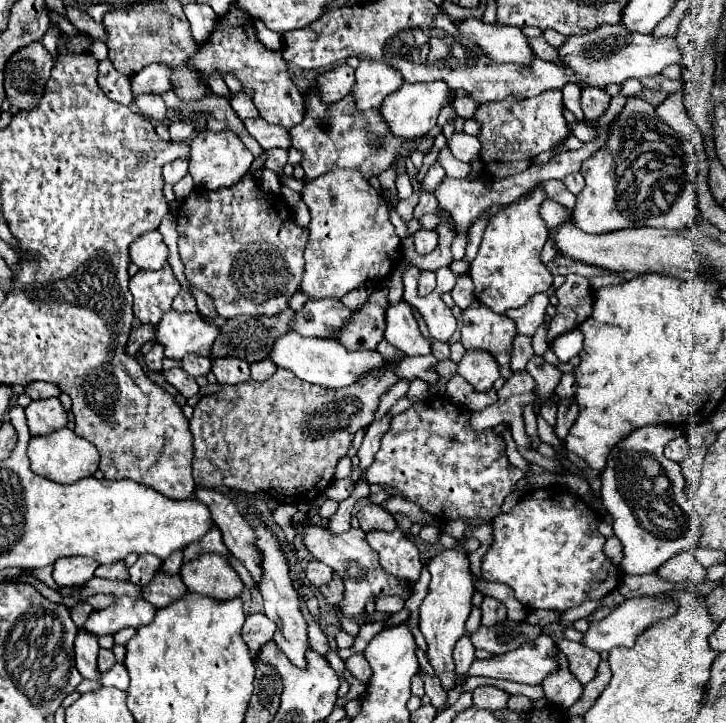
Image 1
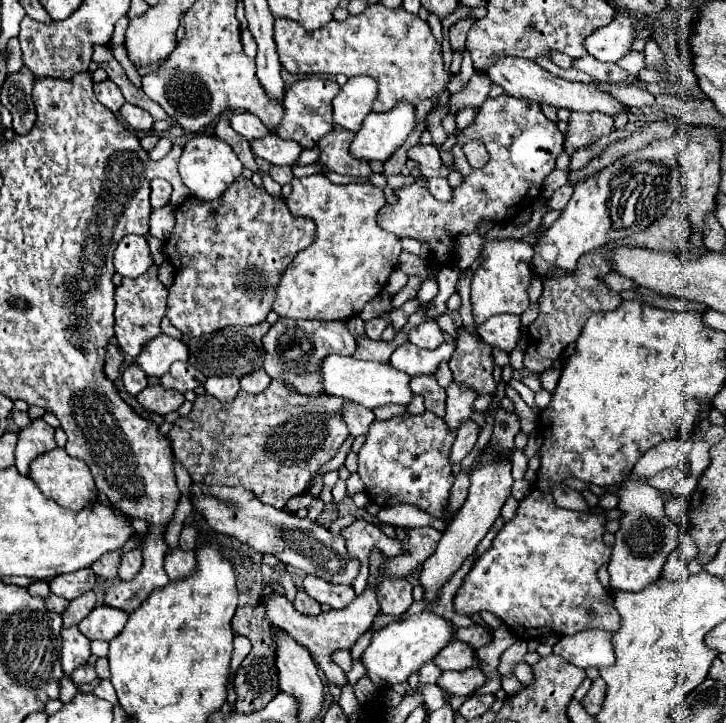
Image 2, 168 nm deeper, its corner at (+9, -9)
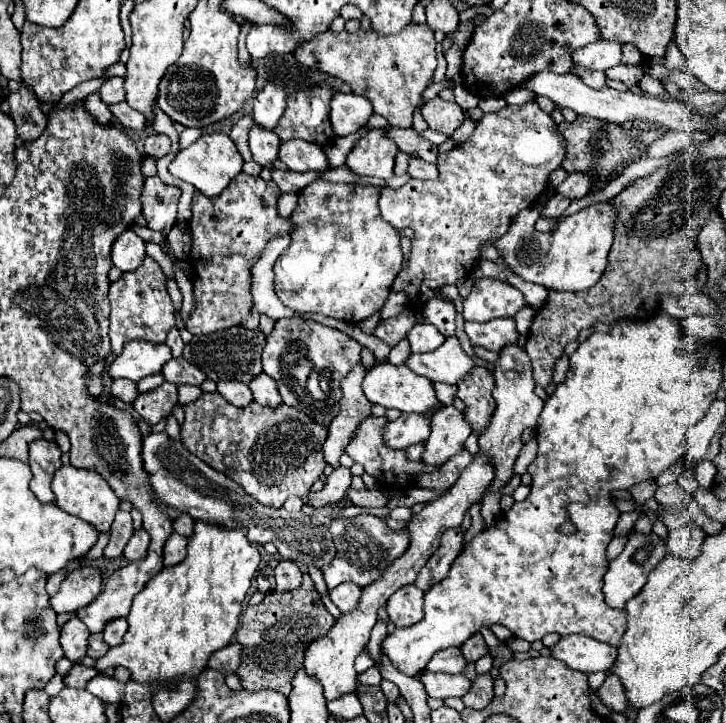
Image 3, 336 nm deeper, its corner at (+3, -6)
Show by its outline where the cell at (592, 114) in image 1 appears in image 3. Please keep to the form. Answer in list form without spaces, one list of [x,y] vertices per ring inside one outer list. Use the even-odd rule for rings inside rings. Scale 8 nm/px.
[[[578,115],[578,119],[574,123],[562,121],[558,125],[558,133],[562,133],[562,137],[566,139],[566,157],[560,167],[568,173],[590,175],[592,187],[600,181],[610,179],[618,165],[622,165],[626,161],[638,161],[640,157],[646,155],[646,145],[636,143],[638,135],[642,133],[642,129],[636,129],[636,127],[632,127],[630,131],[624,131],[620,125]]]

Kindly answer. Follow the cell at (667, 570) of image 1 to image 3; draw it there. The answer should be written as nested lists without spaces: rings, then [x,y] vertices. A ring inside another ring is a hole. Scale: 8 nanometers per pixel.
[[[690,523],[690,525],[684,525],[676,531],[670,531],[668,533],[668,541],[666,541],[666,547],[668,547],[668,553],[674,555],[674,557],[698,557],[700,549],[702,549],[702,543],[704,543],[704,537],[706,533]]]

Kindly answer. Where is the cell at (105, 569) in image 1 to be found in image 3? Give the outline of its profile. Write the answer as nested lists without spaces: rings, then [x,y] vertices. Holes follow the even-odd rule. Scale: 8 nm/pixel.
[[[118,511],[116,519],[114,519],[114,525],[110,529],[110,541],[108,541],[106,549],[104,549],[104,555],[110,557],[110,559],[118,559],[122,555],[124,545],[132,537],[132,531],[134,531],[134,527],[132,527],[130,513]]]

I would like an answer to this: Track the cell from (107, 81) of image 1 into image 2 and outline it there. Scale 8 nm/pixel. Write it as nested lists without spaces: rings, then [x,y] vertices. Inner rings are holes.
[[[108,78],[104,82],[96,82],[94,84],[94,94],[98,98],[100,104],[104,104],[108,110],[112,110],[114,114],[118,114],[118,110],[122,108],[122,104],[126,102],[120,88]]]

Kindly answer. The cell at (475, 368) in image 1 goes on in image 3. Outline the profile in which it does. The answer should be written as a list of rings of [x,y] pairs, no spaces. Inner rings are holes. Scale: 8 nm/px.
[[[444,405],[432,415],[432,435],[426,441],[426,451],[422,461],[428,465],[440,467],[452,455],[464,449],[464,441],[470,435],[470,425],[466,425],[462,411]]]

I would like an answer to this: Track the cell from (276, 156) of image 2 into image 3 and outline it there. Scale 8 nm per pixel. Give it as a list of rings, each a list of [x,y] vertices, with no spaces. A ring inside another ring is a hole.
[[[290,139],[280,145],[278,153],[280,161],[288,165],[288,169],[304,173],[304,171],[326,171],[330,169],[328,157],[320,145],[302,141],[302,139]]]

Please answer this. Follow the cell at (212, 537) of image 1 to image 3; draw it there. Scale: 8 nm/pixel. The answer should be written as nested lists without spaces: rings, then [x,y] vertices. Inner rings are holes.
[[[182,513],[182,515],[178,515],[178,517],[172,519],[172,525],[174,525],[176,533],[180,533],[184,537],[190,537],[192,535],[192,527],[194,527],[194,519],[190,515]]]

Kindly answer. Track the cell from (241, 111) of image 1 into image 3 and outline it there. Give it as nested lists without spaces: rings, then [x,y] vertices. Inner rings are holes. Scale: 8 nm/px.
[[[254,125],[250,129],[250,153],[252,159],[256,163],[260,163],[262,167],[272,165],[278,159],[278,147],[280,147],[280,139],[274,131],[264,131],[258,129],[258,125]]]

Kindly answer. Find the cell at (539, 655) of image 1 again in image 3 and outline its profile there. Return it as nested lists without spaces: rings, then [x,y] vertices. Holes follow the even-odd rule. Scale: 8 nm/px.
[[[424,671],[420,677],[420,683],[424,685],[424,691],[428,697],[462,697],[470,689],[470,679],[464,675],[446,675],[446,673],[430,673]]]

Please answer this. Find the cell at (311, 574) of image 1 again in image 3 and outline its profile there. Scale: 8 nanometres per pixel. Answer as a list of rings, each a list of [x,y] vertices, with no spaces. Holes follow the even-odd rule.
[[[342,583],[330,591],[330,599],[342,613],[350,613],[352,609],[356,609],[360,601],[360,593],[362,593],[362,587],[354,583]]]

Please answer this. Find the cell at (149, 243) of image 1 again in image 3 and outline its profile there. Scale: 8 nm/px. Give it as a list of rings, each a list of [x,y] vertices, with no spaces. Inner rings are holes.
[[[126,231],[118,235],[118,241],[112,245],[112,263],[120,271],[134,271],[142,265],[146,251],[144,251],[144,239],[138,237],[134,231]]]

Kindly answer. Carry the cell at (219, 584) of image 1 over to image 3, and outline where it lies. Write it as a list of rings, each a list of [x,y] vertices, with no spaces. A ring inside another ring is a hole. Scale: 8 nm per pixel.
[[[172,533],[164,545],[164,565],[176,565],[186,557],[186,537]]]

